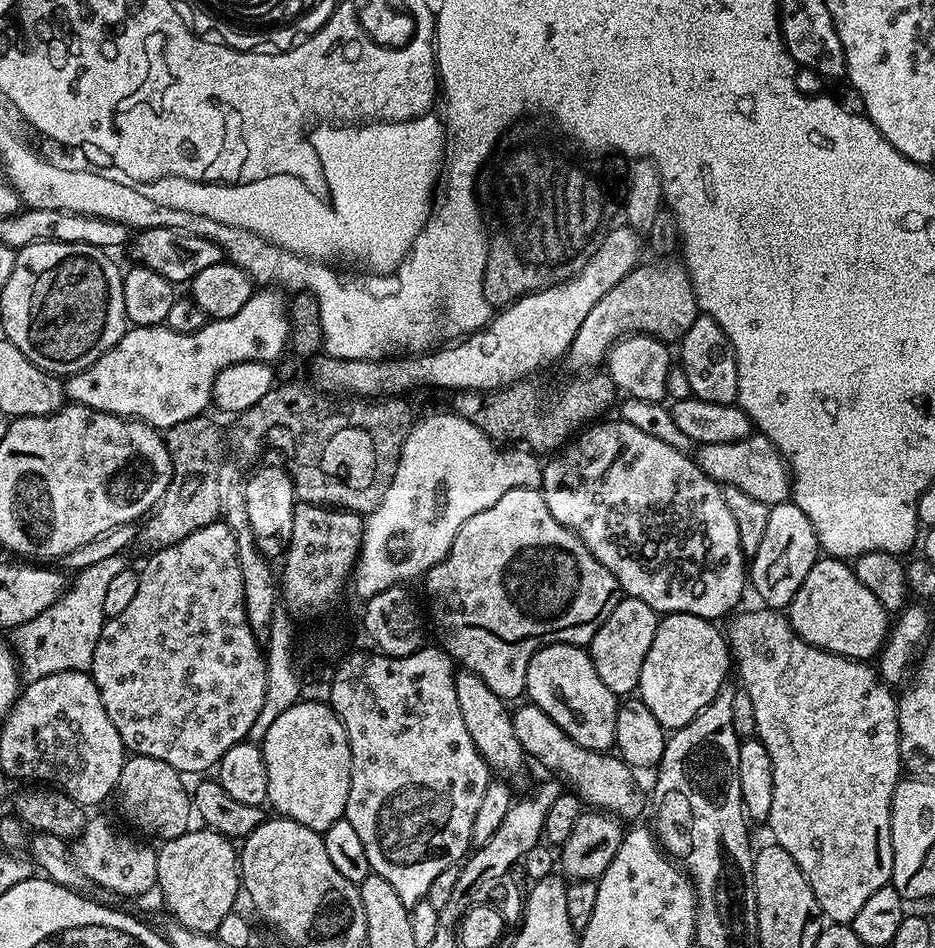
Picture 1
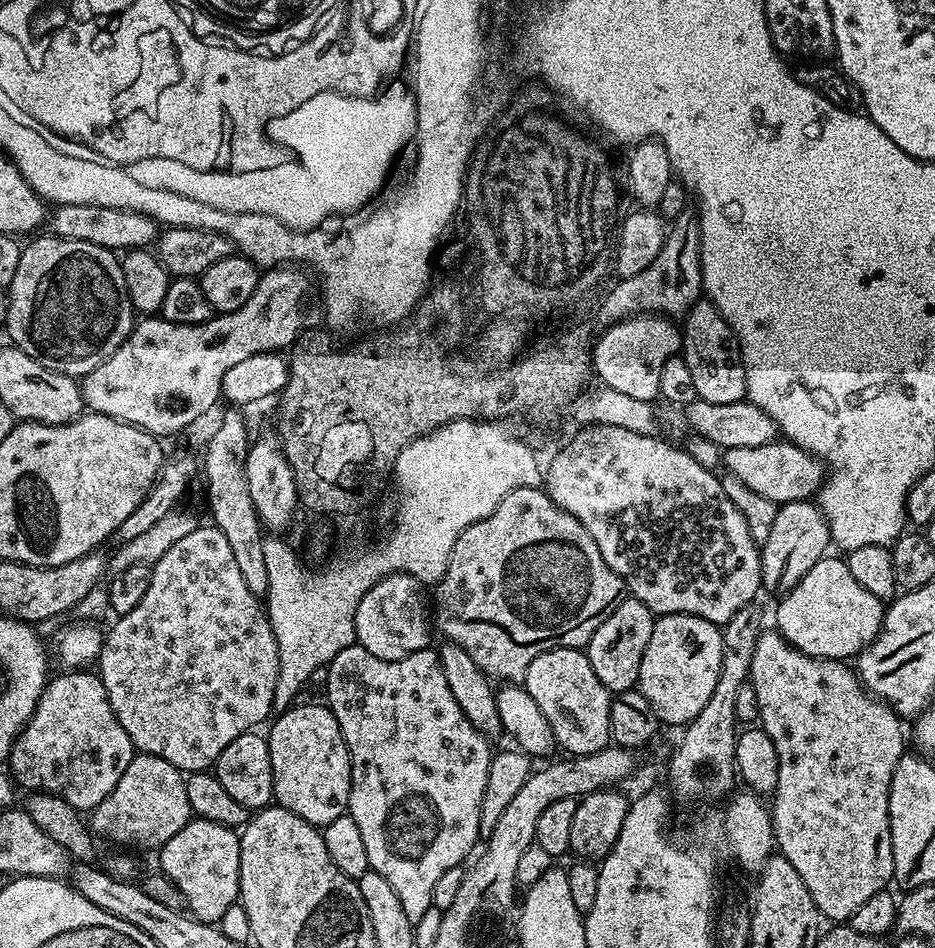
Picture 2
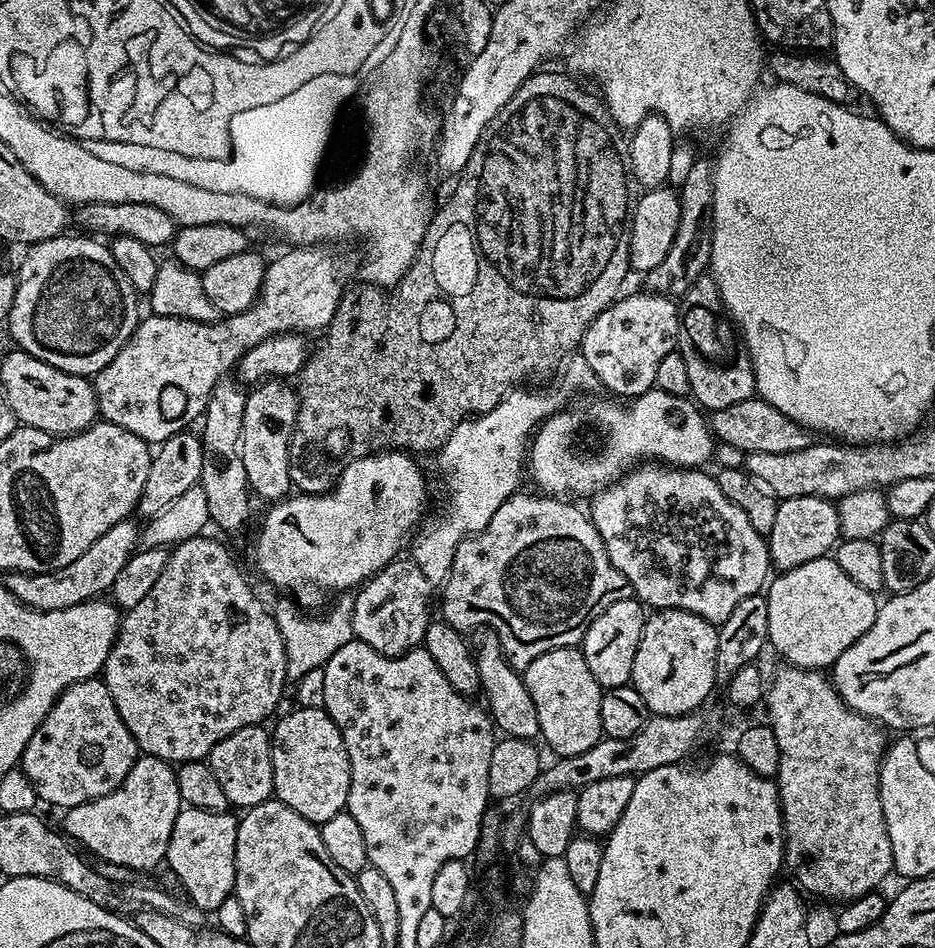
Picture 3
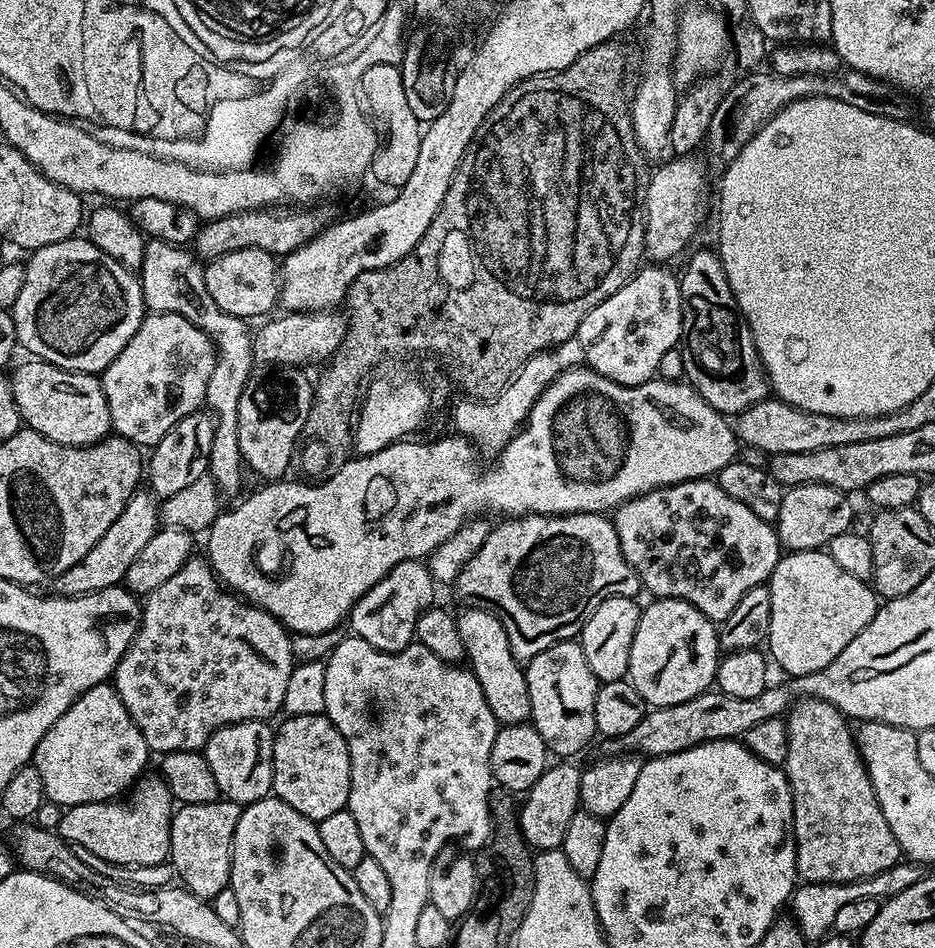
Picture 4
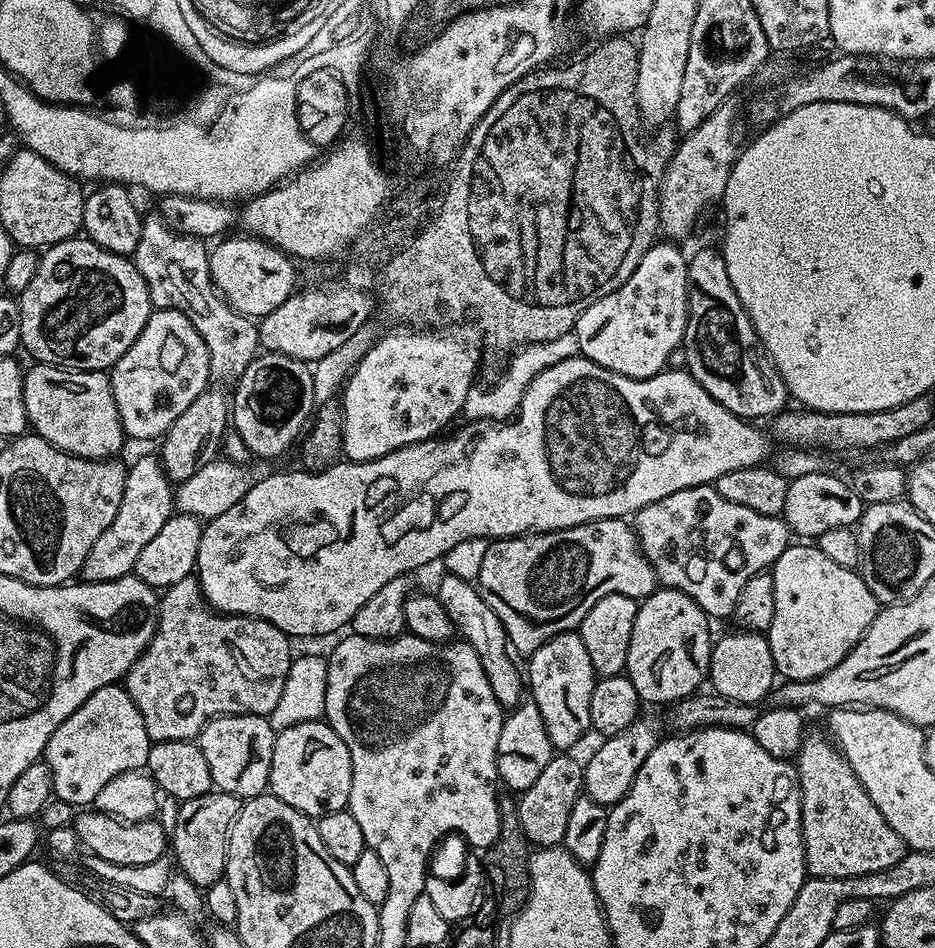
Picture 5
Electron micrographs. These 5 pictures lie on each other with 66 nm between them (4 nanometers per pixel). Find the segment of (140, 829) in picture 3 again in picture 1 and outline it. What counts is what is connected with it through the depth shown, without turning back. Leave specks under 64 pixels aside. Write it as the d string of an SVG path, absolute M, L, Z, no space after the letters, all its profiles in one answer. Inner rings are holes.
M131 755L125 759L122 774L119 775L117 784L118 797L120 796L120 806L125 816L138 828L156 836L162 840L173 840L180 837L191 829L190 820L194 818L194 809L191 802L191 793L188 786L185 786L183 775L174 770L168 762L162 759L148 758L145 755Z

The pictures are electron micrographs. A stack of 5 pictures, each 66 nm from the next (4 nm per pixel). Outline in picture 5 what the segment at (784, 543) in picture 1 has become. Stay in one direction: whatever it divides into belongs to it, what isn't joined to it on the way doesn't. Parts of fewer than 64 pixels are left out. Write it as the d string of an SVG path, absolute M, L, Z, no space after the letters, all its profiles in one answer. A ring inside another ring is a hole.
M806 472L789 481L782 518L793 535L804 540L816 540L830 529L853 527L859 523L864 505L851 483L826 472Z

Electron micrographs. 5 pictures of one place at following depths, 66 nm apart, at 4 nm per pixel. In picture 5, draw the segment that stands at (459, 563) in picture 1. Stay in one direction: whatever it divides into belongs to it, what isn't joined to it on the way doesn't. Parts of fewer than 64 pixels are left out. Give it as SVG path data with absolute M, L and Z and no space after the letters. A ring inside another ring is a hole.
M617 518L615 520L595 520L594 522L586 522L562 530L554 530L553 532L530 532L527 536L505 536L502 540L492 540L488 544L486 558L482 558L482 570L480 571L478 587L482 598L486 602L490 602L490 610L494 610L494 614L498 614L498 618L502 618L509 645L515 651L517 648L518 651L524 652L523 654L531 654L534 650L538 650L538 646L542 646L558 634L577 631L582 618L586 618L586 614L590 614L590 606L594 606L594 602L598 602L598 598L606 598L606 594L626 594L626 598L634 598L639 602L645 600L651 592L656 591L658 581L655 570L644 556L640 543L636 541L635 527L627 519Z

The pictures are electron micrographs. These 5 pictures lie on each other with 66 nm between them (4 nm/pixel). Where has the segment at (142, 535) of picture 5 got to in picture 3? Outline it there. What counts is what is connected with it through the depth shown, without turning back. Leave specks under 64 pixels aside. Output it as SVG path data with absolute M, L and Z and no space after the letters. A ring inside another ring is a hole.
M129 518L110 526L110 530L106 534L102 534L102 538L98 538L98 542L94 542L94 546L90 546L90 550L78 554L78 558L74 558L74 562L70 562L70 566L62 566L53 572L9 572L3 577L5 579L2 580L3 587L9 588L20 604L39 612L66 610L70 606L78 606L87 600L103 597L111 589L114 578L118 578L122 566L126 566L126 562L132 557L133 552L137 551L141 529L138 524L136 528L134 521L135 519Z

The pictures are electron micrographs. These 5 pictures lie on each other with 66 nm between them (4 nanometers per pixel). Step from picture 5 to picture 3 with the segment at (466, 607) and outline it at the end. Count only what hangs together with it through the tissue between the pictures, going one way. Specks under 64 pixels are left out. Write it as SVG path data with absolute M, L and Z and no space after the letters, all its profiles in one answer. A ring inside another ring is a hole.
M484 630L479 636L480 641L474 644L474 655L478 666L480 692L488 699L486 711L492 717L493 725L507 737L535 741L540 734L538 714L534 710L534 698L530 698L530 690L526 690L524 685L523 675L510 666L495 632Z

